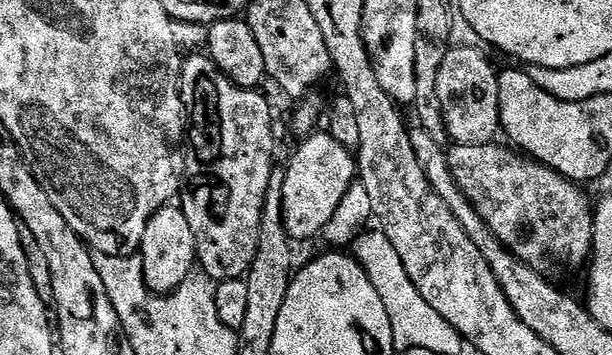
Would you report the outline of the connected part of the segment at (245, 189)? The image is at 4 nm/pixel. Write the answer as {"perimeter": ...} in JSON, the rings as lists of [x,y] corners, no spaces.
{"perimeter":[[[206,53],[195,54],[184,61],[179,80],[179,96],[185,111],[185,149],[183,150],[183,184],[181,208],[189,228],[193,228],[198,269],[204,270],[216,283],[231,278],[242,279],[257,252],[258,226],[261,224],[266,189],[273,167],[271,153],[277,141],[271,131],[273,114],[267,98],[258,89],[247,89],[233,83],[214,65]]]}

